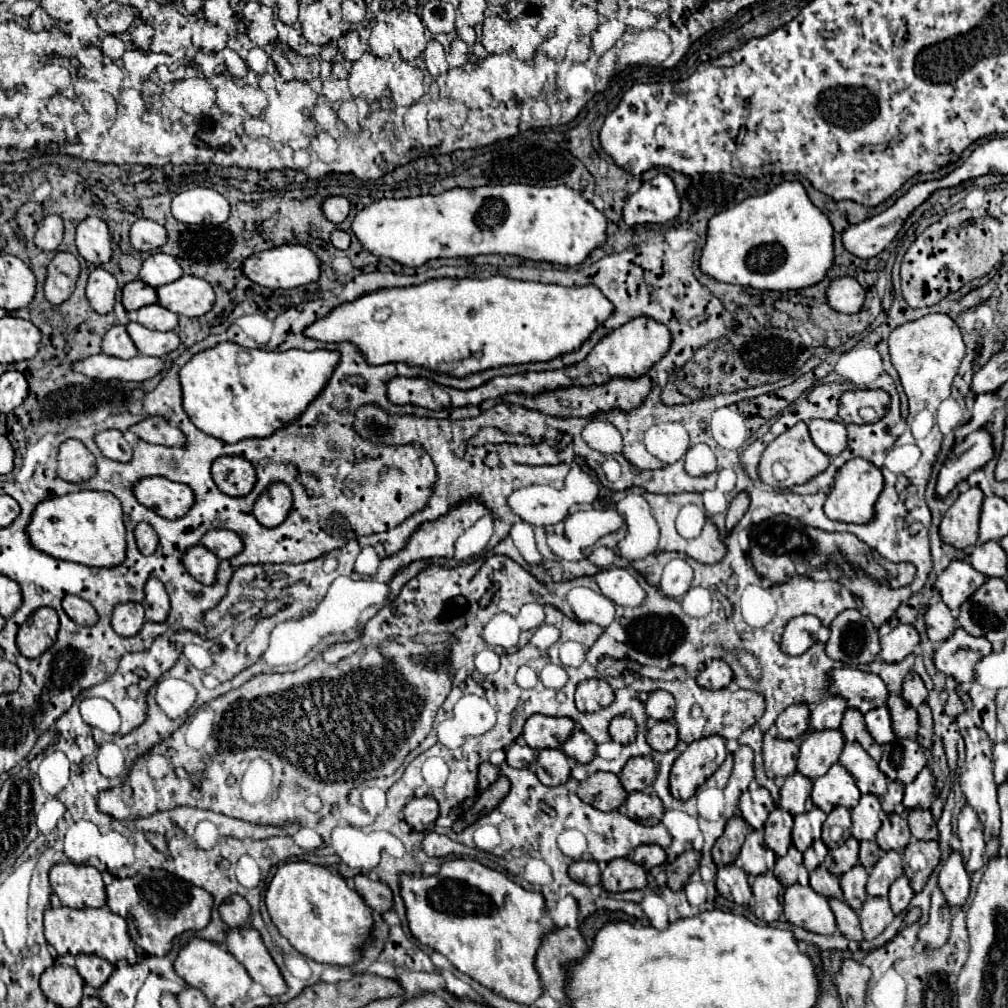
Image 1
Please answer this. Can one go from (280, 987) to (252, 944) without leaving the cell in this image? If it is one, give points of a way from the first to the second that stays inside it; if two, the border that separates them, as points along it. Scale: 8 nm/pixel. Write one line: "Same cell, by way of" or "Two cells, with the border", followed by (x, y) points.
Same cell, by way of (272, 976)

